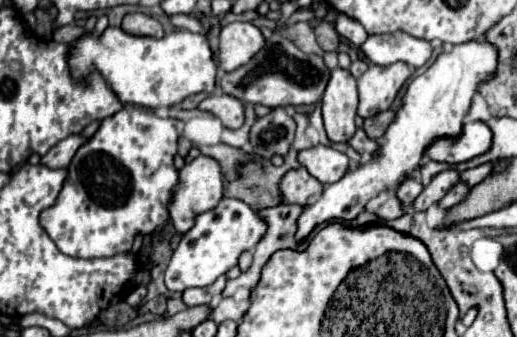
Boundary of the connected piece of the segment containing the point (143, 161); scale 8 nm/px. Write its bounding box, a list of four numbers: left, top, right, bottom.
[39,106,183,258]

